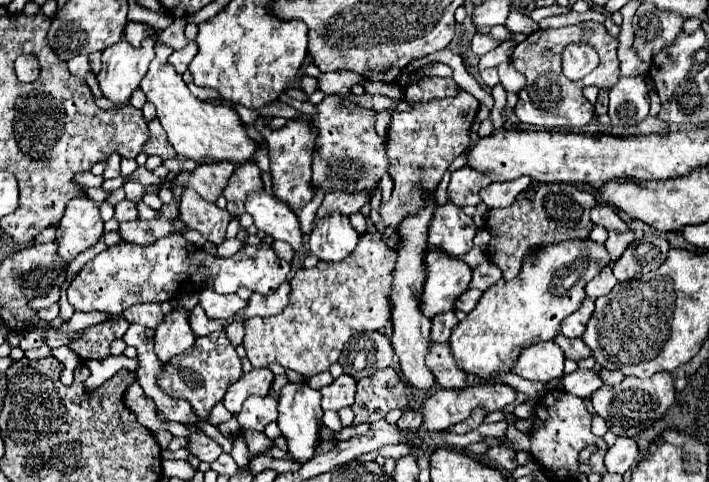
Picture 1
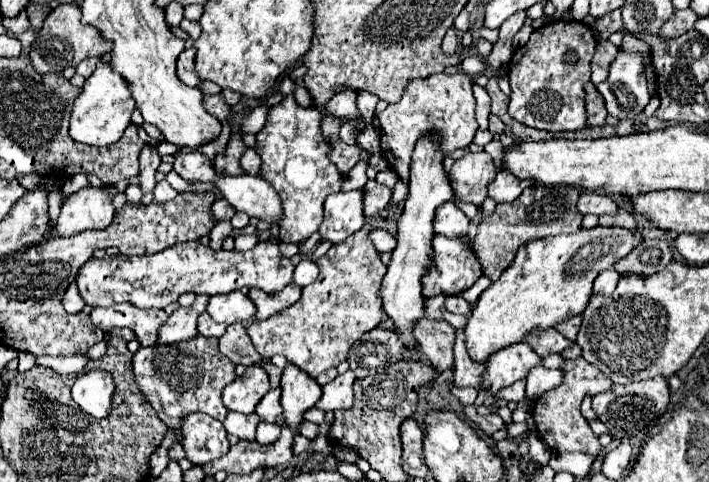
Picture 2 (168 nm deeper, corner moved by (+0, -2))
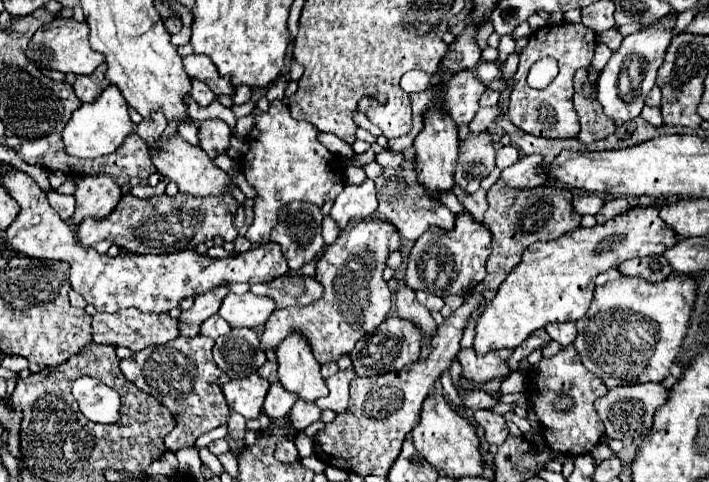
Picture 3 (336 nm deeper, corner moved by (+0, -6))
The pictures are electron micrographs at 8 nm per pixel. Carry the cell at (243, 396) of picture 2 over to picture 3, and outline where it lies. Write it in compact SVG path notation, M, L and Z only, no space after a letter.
M253 373L239 381L229 381L221 389L227 399L227 405L233 411L241 413L245 419L257 419L269 389L269 381Z

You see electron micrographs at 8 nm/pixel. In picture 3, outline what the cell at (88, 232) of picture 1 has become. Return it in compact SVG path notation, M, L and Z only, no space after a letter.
M109 175L73 177L75 183L75 215L73 223L79 225L85 217L107 217L121 199L121 187Z

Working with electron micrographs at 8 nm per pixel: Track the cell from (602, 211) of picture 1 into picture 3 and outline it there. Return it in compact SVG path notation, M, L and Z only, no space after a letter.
M575 193L573 197L573 207L579 215L595 215L599 207L603 207L603 197L599 195L579 195Z

